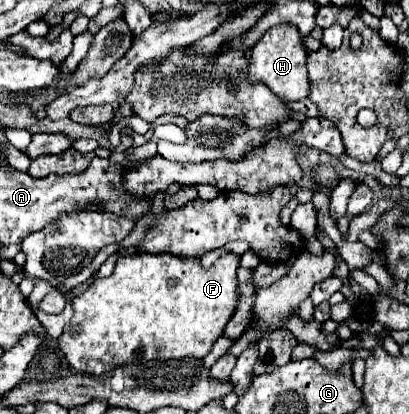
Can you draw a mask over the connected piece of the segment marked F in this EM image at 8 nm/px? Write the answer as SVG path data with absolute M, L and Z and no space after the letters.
M134 253L134 255L126 255L120 257L116 263L116 269L110 277L104 279L96 279L80 297L74 299L72 307L74 307L74 315L72 319L64 325L64 331L60 335L60 351L64 353L66 361L70 363L70 367L74 367L78 373L86 373L86 375L104 375L104 373L112 373L116 367L124 367L124 365L140 365L140 363L148 363L154 359L160 361L168 361L168 359L184 359L184 357L194 357L194 359L202 359L212 351L214 341L222 335L224 325L228 323L228 319L232 317L236 303L238 303L238 291L236 291L236 269L238 269L238 255L234 253L226 253L222 257L218 257L214 261L212 267L204 269L198 259L186 259L186 257L178 257L172 253Z

